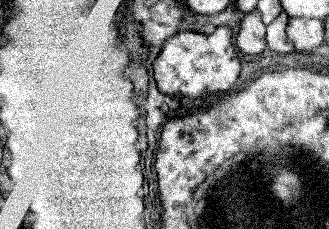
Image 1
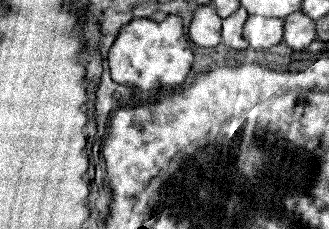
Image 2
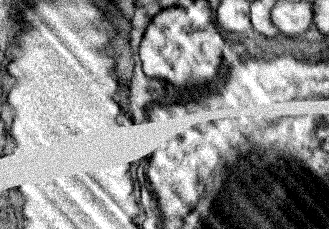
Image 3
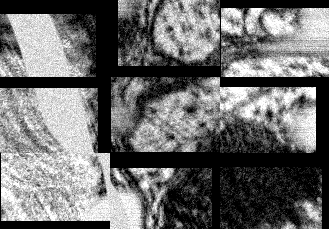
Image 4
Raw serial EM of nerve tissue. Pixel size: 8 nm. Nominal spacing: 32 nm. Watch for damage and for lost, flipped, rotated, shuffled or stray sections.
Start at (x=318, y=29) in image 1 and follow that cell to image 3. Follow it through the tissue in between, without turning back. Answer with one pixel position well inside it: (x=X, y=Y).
(x=291, y=18)

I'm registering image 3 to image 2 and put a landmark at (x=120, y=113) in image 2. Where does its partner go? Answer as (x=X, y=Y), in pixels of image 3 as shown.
(x=155, y=108)

